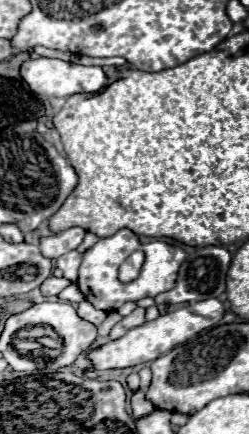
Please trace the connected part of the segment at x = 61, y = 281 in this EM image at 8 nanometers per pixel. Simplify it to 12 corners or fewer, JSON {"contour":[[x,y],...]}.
{"contour":[[50,275],[40,291],[44,297],[58,295],[70,281]]}

